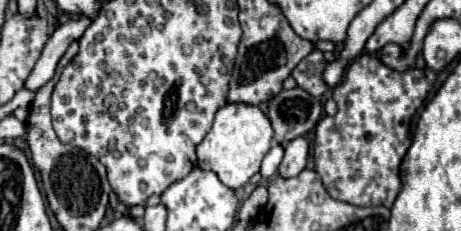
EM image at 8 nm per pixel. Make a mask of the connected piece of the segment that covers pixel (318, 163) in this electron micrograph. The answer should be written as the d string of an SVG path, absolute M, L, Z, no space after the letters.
M361 53L355 61L351 61L343 83L337 85L333 91L333 99L337 101L339 107L337 115L323 117L315 127L315 149L313 149L315 171L321 175L323 185L333 199L357 207L377 207L377 205L385 205L389 199L389 207L393 205L395 197L401 191L399 165L407 149L411 147L411 121L417 109L425 103L433 83L435 83L435 73L427 67L425 71L413 69L399 73L389 69L369 53Z

